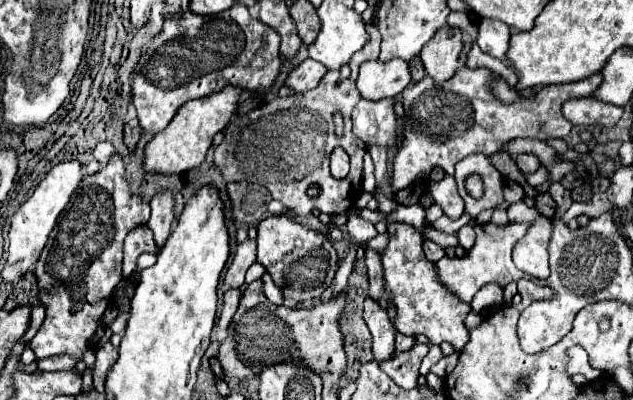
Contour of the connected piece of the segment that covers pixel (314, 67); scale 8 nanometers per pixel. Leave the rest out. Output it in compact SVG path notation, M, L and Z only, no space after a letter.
M308 58L308 60L304 60L300 66L296 66L296 68L288 74L284 86L290 88L290 90L294 90L294 92L306 92L306 90L316 88L318 82L322 80L322 76L324 76L326 72L328 72L328 70L324 68L324 64Z

